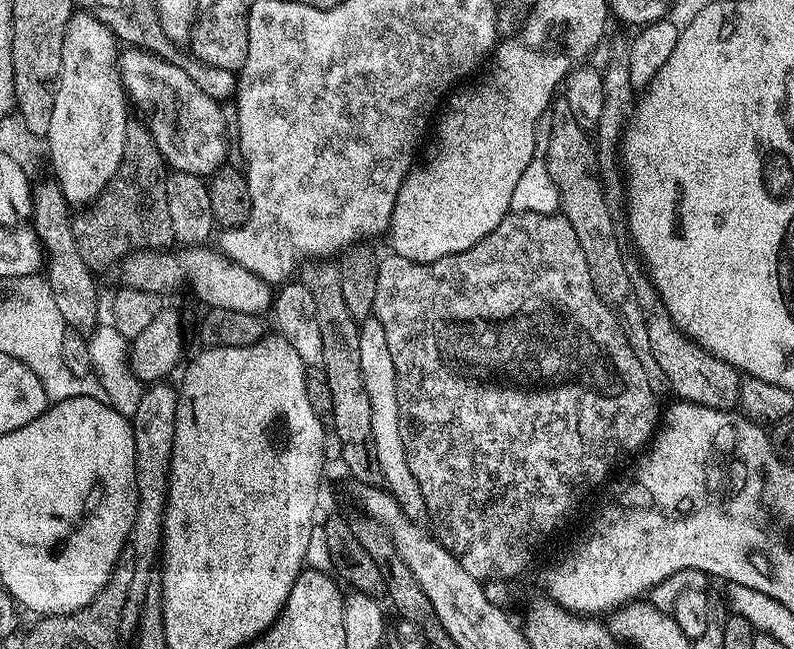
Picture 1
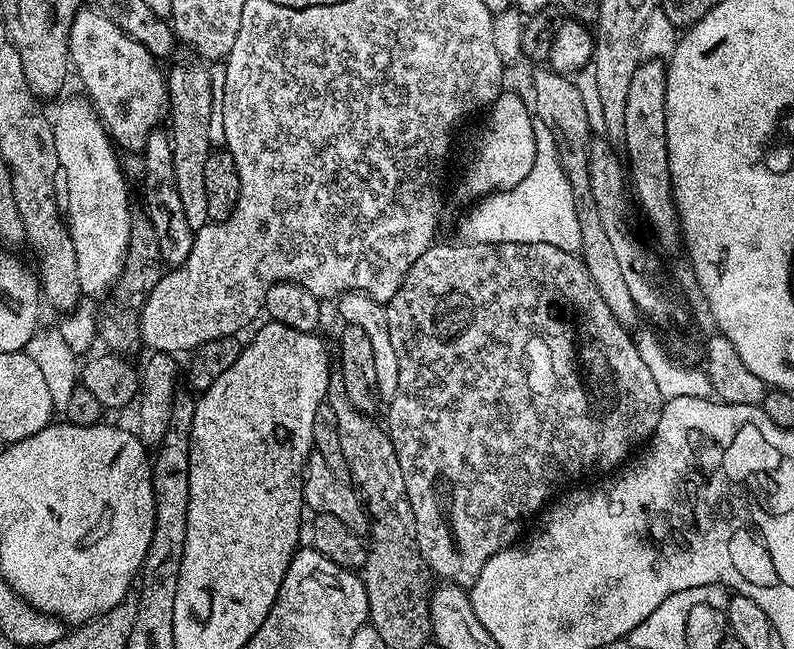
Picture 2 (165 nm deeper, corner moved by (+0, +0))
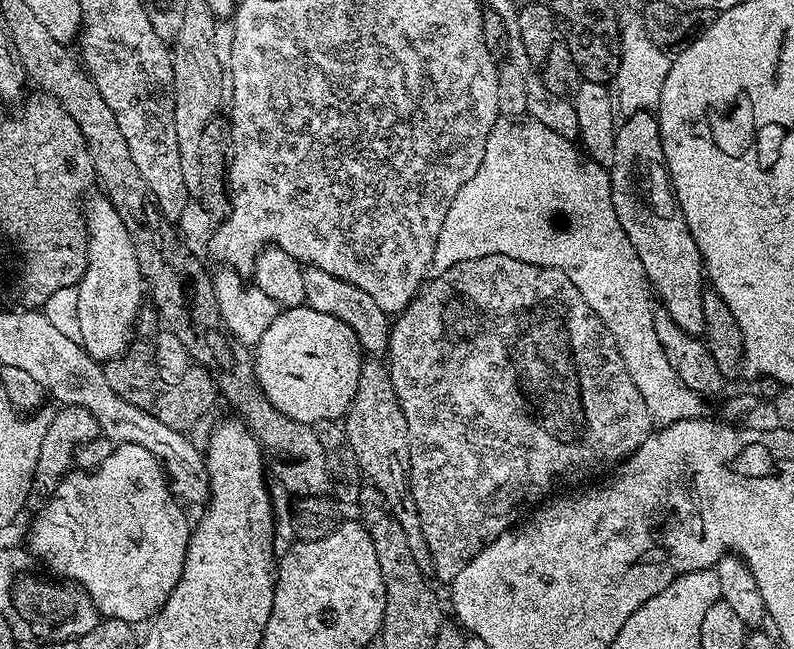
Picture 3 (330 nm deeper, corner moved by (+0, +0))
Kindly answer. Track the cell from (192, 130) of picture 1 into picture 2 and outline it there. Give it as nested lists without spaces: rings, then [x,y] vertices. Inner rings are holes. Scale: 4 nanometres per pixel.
[[[81,7],[77,12],[74,22],[70,26],[70,42],[68,43],[68,55],[71,67],[80,75],[84,83],[83,91],[87,93],[95,104],[108,135],[112,137],[115,147],[139,149],[147,140],[149,132],[157,127],[160,119],[167,117],[170,112],[170,99],[168,97],[168,81],[165,73],[160,72],[157,57],[151,56],[134,38],[130,38],[110,18],[106,18],[95,8]]]

